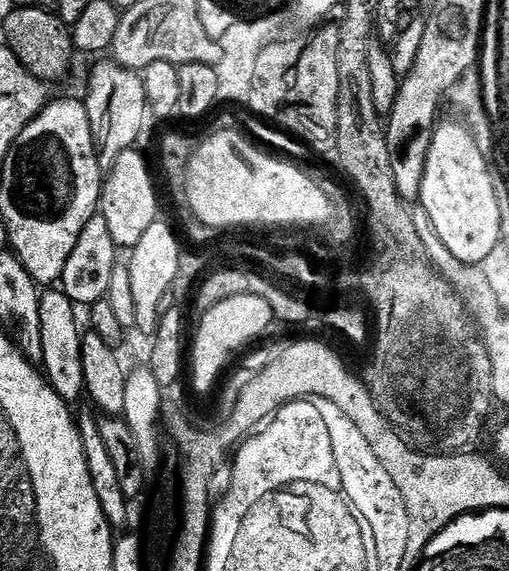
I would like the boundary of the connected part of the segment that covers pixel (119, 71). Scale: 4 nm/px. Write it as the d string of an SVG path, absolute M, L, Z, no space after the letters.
M114 61L107 62L98 64L88 79L86 106L92 126L92 140L98 148L100 166L111 169L120 153L137 146L136 138L144 127L148 102L144 96L143 78L137 72L119 67Z

